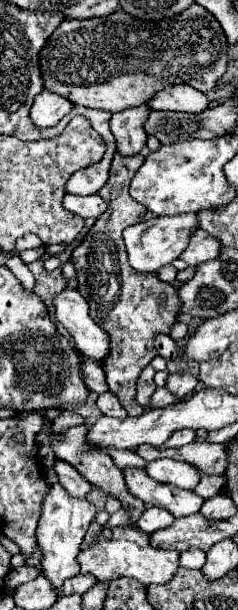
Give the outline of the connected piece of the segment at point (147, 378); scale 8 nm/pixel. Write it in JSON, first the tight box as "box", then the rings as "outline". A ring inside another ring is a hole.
{"box":[136,366,156,410],"outline":[[[148,366],[148,368],[144,368],[144,372],[140,374],[140,380],[138,380],[136,400],[138,400],[138,404],[140,404],[144,410],[152,410],[152,406],[150,406],[150,396],[152,396],[154,390],[156,390],[154,374],[156,374],[156,370],[154,370],[152,366]]]}

